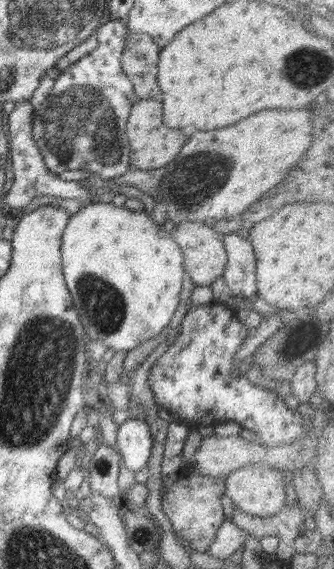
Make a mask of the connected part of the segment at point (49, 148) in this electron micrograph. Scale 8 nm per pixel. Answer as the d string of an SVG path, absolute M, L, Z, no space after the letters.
M106 18L94 34L98 47L58 75L50 93L33 113L31 130L40 155L53 174L61 176L64 171L90 171L105 180L124 175L132 168L126 126L132 106L140 99L135 94L133 83L121 69L122 49L130 34L126 22Z

